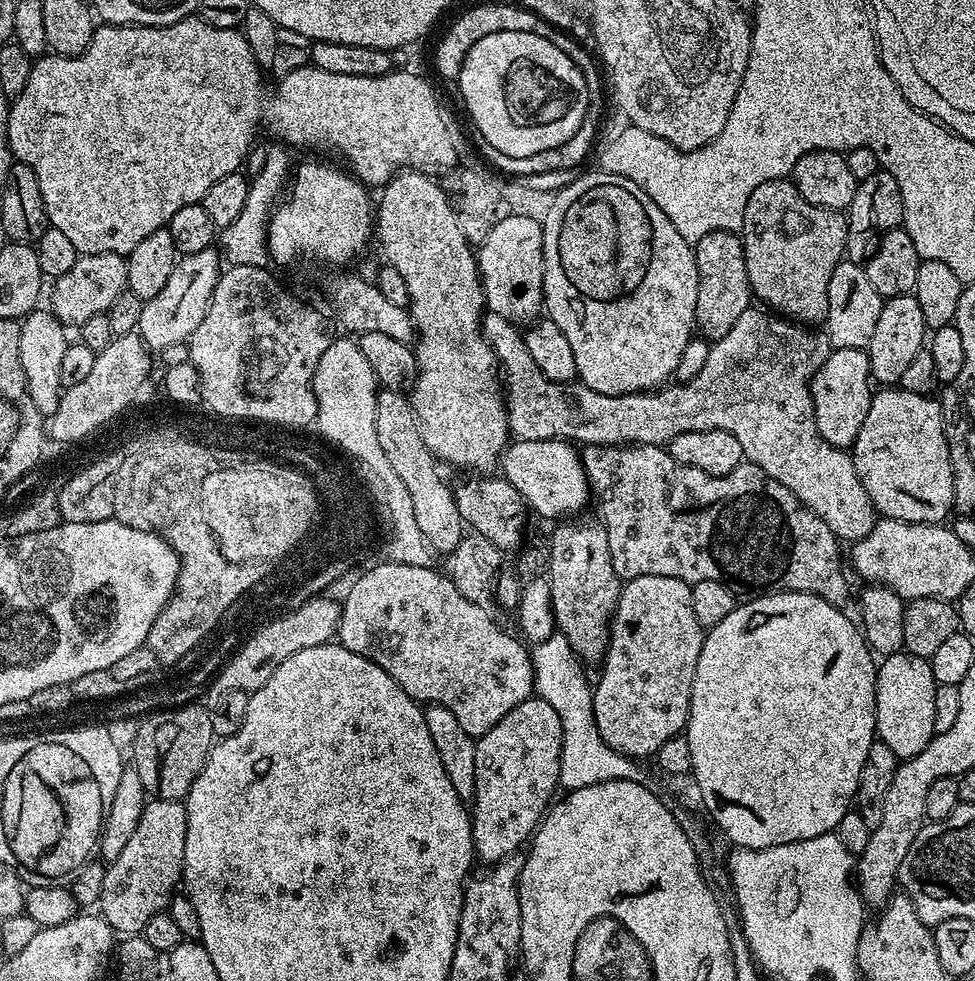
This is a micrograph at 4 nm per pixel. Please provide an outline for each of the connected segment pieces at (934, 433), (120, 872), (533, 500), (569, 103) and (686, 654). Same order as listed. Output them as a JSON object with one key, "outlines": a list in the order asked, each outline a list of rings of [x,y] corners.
{"outlines":[[[[899,386],[881,387],[873,395],[866,422],[862,422],[862,430],[858,430],[850,455],[870,502],[883,519],[911,524],[944,524],[949,519],[948,512],[953,511],[954,504],[954,474],[946,435],[943,434],[939,399],[907,392]]],[[[149,799],[142,810],[142,818],[138,818],[138,827],[130,834],[130,842],[118,854],[116,860],[107,865],[102,882],[102,898],[98,905],[99,915],[111,926],[113,933],[124,934],[143,933],[146,922],[154,918],[154,914],[165,911],[172,903],[172,897],[177,895],[184,870],[184,847],[186,846],[186,814],[187,807],[178,800]]],[[[513,439],[502,453],[502,475],[504,479],[522,494],[529,509],[540,516],[549,516],[552,522],[561,518],[572,518],[590,504],[590,485],[584,472],[584,462],[581,453],[567,440],[518,440]]],[[[502,30],[502,34],[486,34],[486,38],[478,38],[462,62],[458,87],[468,116],[480,131],[479,139],[490,142],[490,146],[502,154],[510,154],[510,158],[526,158],[568,143],[590,112],[584,72],[578,70],[558,46],[546,42],[546,38],[518,30]]],[[[643,576],[621,587],[616,613],[612,616],[608,653],[602,661],[604,669],[600,672],[600,681],[595,681],[592,694],[598,733],[607,746],[624,756],[652,758],[670,738],[687,729],[694,674],[698,670],[698,654],[702,654],[705,635],[706,629],[694,614],[692,585],[678,578]]]]}

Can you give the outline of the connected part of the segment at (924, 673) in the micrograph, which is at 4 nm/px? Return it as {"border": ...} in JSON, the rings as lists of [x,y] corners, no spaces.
{"border":[[[898,651],[893,656],[885,656],[879,661],[876,669],[876,734],[900,760],[922,754],[926,746],[936,735],[934,730],[934,690],[936,679],[932,665],[925,657],[915,656],[906,651]]]}

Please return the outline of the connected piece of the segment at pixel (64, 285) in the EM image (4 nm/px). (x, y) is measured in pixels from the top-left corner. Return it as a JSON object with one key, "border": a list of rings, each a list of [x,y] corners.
{"border":[[[118,254],[77,255],[74,266],[70,266],[66,274],[55,277],[51,312],[66,326],[79,326],[90,318],[105,315],[114,298],[118,298],[118,294],[125,292],[128,287],[127,265],[127,259]]]}

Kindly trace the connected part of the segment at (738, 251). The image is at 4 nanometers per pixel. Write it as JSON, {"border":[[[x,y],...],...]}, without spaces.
{"border":[[[711,232],[706,234],[706,238],[695,241],[694,247],[700,271],[696,328],[703,339],[715,342],[730,334],[730,326],[742,318],[754,300],[750,279],[747,277],[743,241],[734,232]]]}

